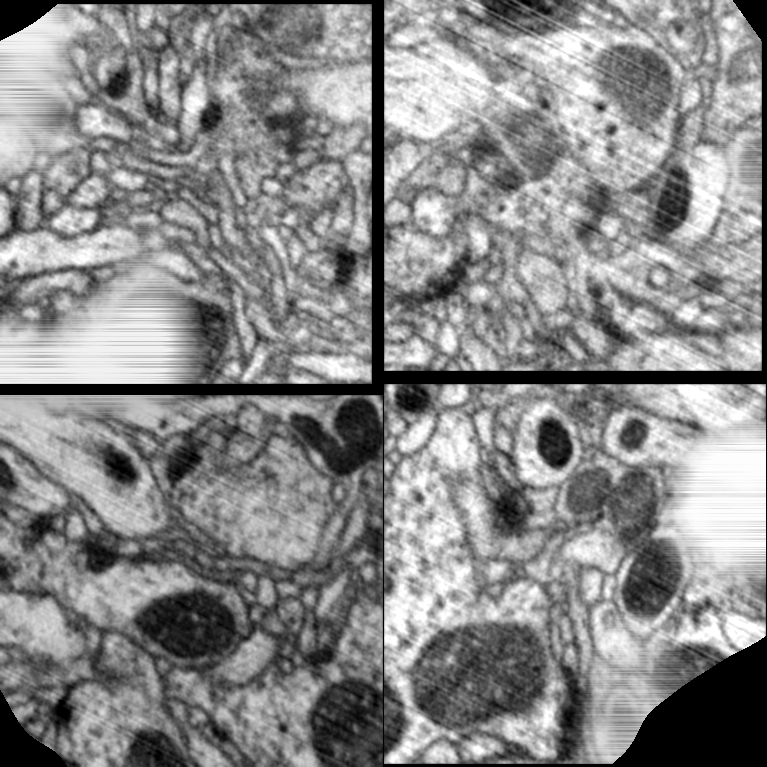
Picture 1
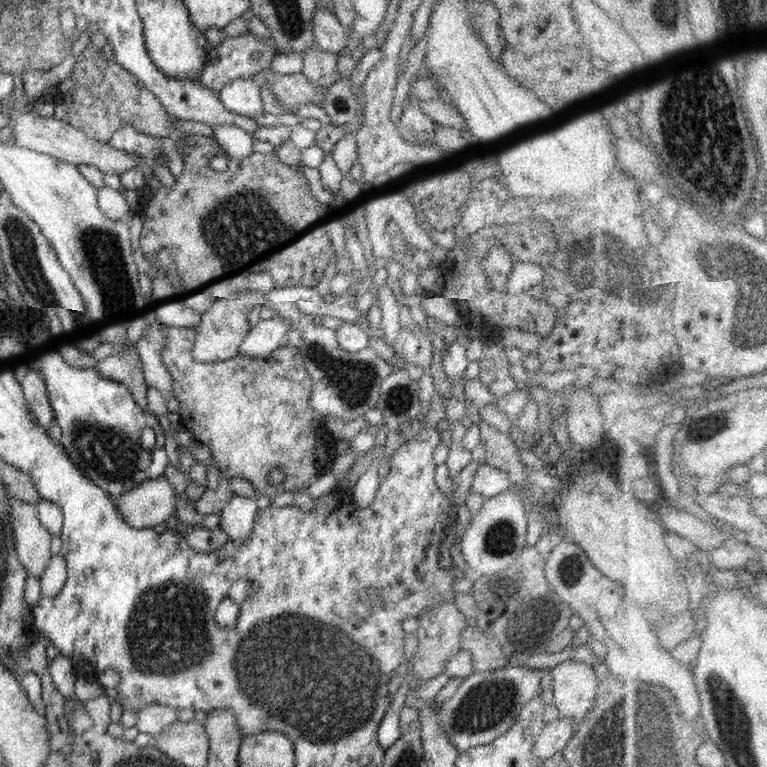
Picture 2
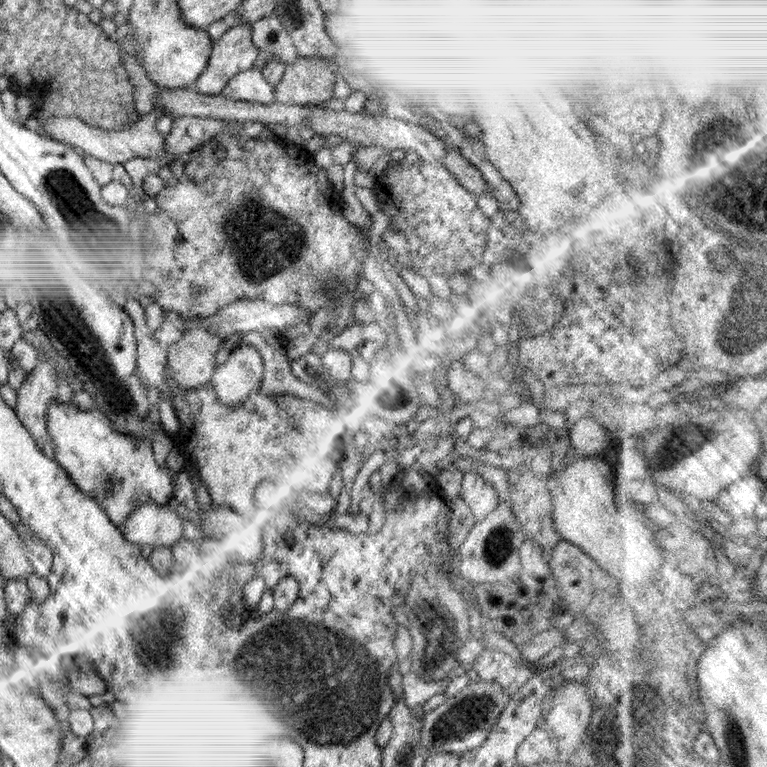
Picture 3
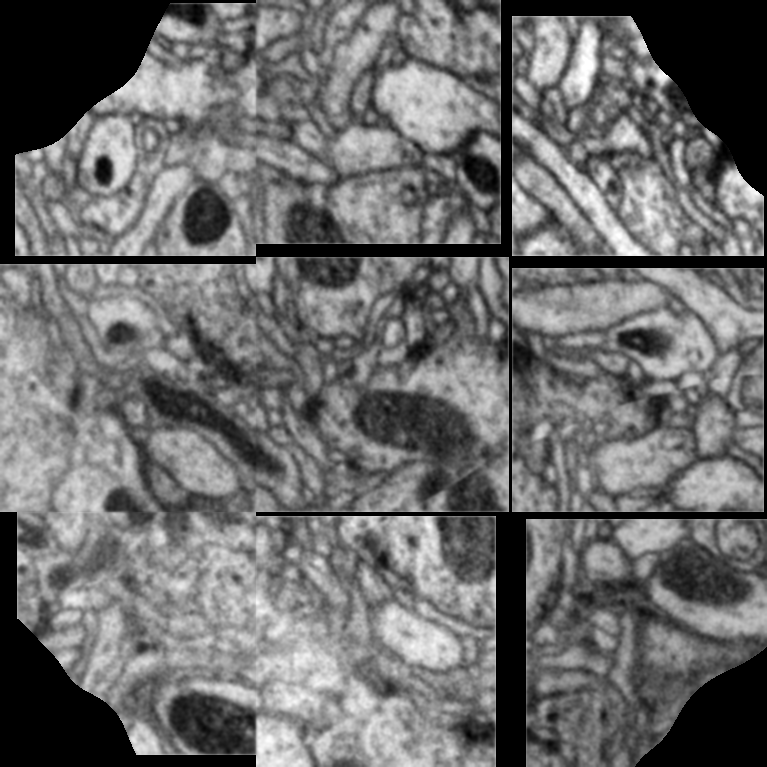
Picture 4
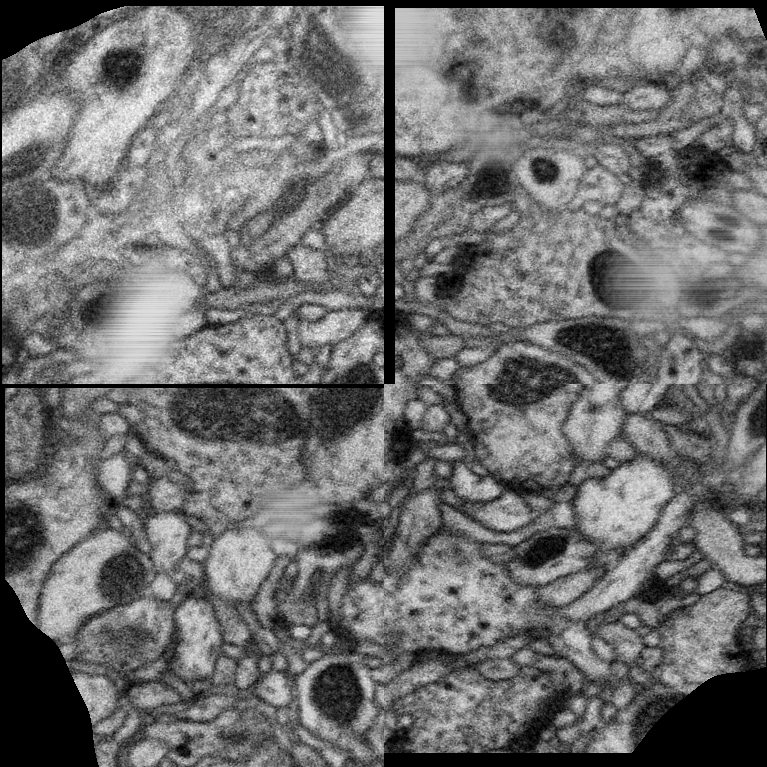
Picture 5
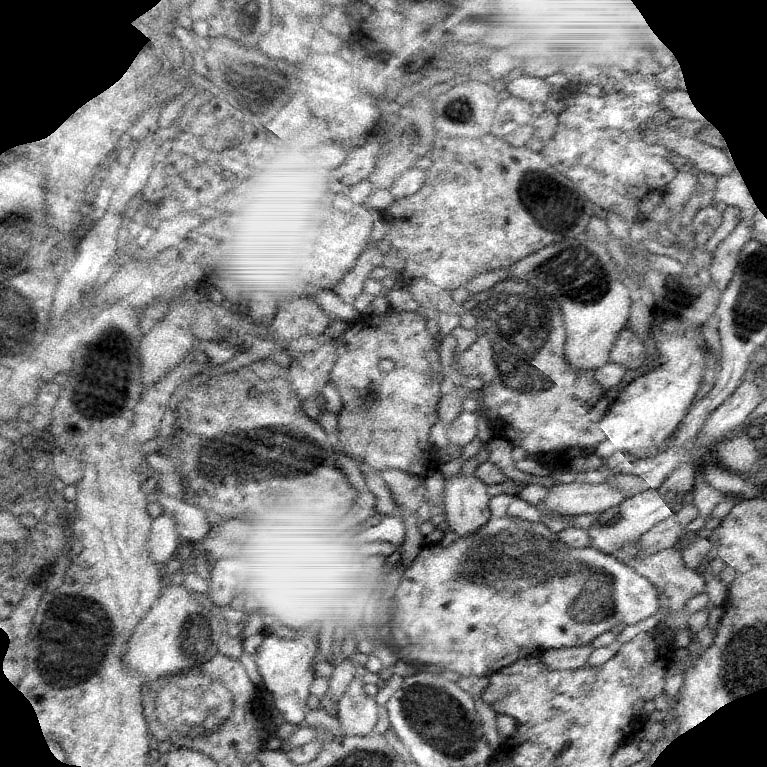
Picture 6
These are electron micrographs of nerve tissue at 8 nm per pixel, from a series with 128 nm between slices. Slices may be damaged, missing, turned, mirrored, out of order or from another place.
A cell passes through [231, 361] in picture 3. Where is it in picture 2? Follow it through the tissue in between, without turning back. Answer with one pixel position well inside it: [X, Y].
[269, 336]

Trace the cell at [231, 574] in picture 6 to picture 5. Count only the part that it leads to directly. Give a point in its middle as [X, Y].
[167, 531]

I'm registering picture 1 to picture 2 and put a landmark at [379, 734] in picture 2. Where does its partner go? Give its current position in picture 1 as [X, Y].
[578, 678]

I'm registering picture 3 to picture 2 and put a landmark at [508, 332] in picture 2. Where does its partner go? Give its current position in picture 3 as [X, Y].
[507, 339]

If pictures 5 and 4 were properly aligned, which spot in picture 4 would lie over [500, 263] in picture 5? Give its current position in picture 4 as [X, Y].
[211, 342]

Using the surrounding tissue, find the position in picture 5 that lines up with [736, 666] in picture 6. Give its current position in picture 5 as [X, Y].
[638, 720]

